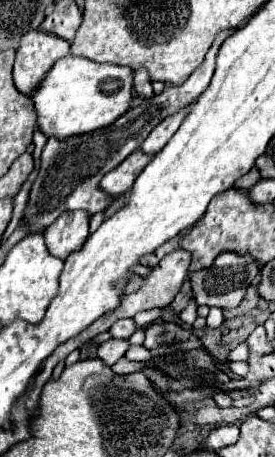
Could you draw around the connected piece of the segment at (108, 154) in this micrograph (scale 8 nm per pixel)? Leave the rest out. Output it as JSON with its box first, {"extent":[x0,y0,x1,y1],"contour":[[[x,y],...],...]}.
{"extent":[24,28,238,232],"contour":[[[228,28],[228,30],[218,32],[204,62],[188,76],[188,80],[184,84],[172,86],[172,88],[166,86],[162,94],[152,96],[150,100],[140,100],[126,114],[122,114],[114,124],[110,124],[102,130],[94,130],[84,136],[74,136],[74,138],[68,138],[66,142],[60,142],[56,138],[48,138],[48,142],[42,150],[40,172],[38,172],[38,178],[32,186],[28,206],[24,210],[24,218],[30,224],[30,232],[42,232],[64,210],[84,208],[90,212],[90,216],[100,210],[106,210],[114,198],[100,192],[100,188],[98,188],[100,178],[106,172],[110,172],[112,168],[116,168],[130,152],[134,152],[138,148],[138,144],[142,144],[142,140],[146,140],[146,136],[154,130],[154,124],[162,122],[166,116],[172,116],[174,112],[188,108],[208,88],[210,78],[214,74],[216,52],[218,52],[222,40],[226,40],[226,36],[232,36],[234,30],[238,30],[238,28],[232,28],[232,30]]]}

